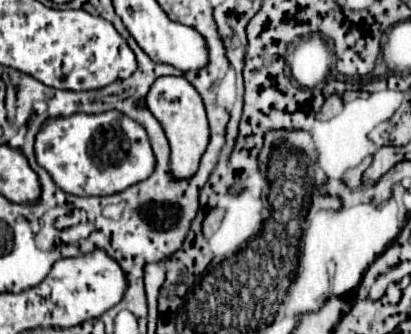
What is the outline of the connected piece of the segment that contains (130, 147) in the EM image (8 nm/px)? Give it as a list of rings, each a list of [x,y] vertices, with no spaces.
[[[105,111],[99,115],[75,113],[71,117],[49,119],[45,123],[45,127],[47,127],[47,131],[43,131],[35,141],[37,163],[51,173],[57,187],[61,187],[65,193],[79,195],[79,197],[115,195],[115,193],[125,191],[133,183],[145,181],[153,173],[155,155],[153,155],[153,149],[151,149],[145,129],[119,111]]]

